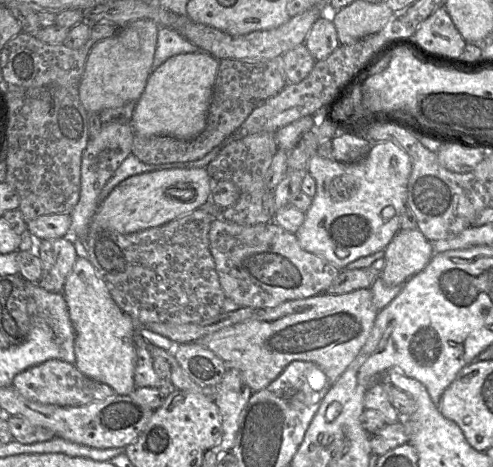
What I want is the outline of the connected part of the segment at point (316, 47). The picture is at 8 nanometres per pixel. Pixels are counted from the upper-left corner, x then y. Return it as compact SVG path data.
M325 18L318 19L304 44L316 61L324 60L331 55L340 45L333 22Z

